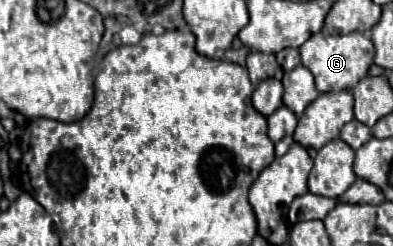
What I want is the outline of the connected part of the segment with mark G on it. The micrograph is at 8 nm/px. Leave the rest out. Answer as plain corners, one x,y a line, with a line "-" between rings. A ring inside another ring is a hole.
327,32
313,34
301,48
301,60
303,66
311,70
315,76
315,86
319,92
331,92
331,90
351,90
363,76
367,76
369,66
373,64
375,48
373,42
363,36
361,32
351,32
343,36
331,36

